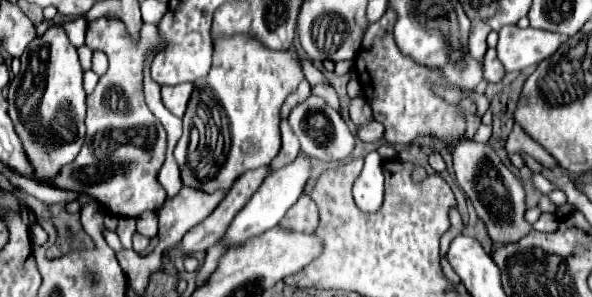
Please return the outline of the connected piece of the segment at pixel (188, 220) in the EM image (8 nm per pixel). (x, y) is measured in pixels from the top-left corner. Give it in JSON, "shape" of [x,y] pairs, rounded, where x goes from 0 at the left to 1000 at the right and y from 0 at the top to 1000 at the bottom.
{"shape":[[[309,626],[302,653],[282,673],[269,707],[269,822],[262,855],[275,855],[279,842],[296,835],[306,801],[336,747],[343,747],[377,673],[377,646],[346,653],[340,640],[326,640]]]}

